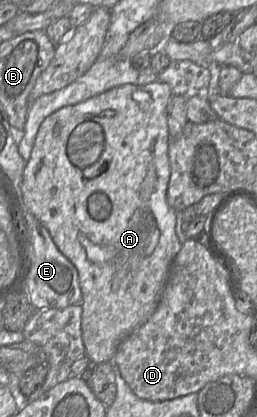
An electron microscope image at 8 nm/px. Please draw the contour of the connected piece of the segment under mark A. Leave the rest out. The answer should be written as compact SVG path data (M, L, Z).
M159 81L145 85L124 84L111 88L75 105L66 106L46 117L35 137L31 156L26 162L21 183L22 203L49 231L60 250L78 271L82 294L81 331L85 355L95 364L113 360L119 343L134 329L140 327L155 311L165 287L170 265L181 248L175 233L176 216L167 203L166 193L170 179L168 147L170 136L166 119L167 102L172 95L169 84Z

